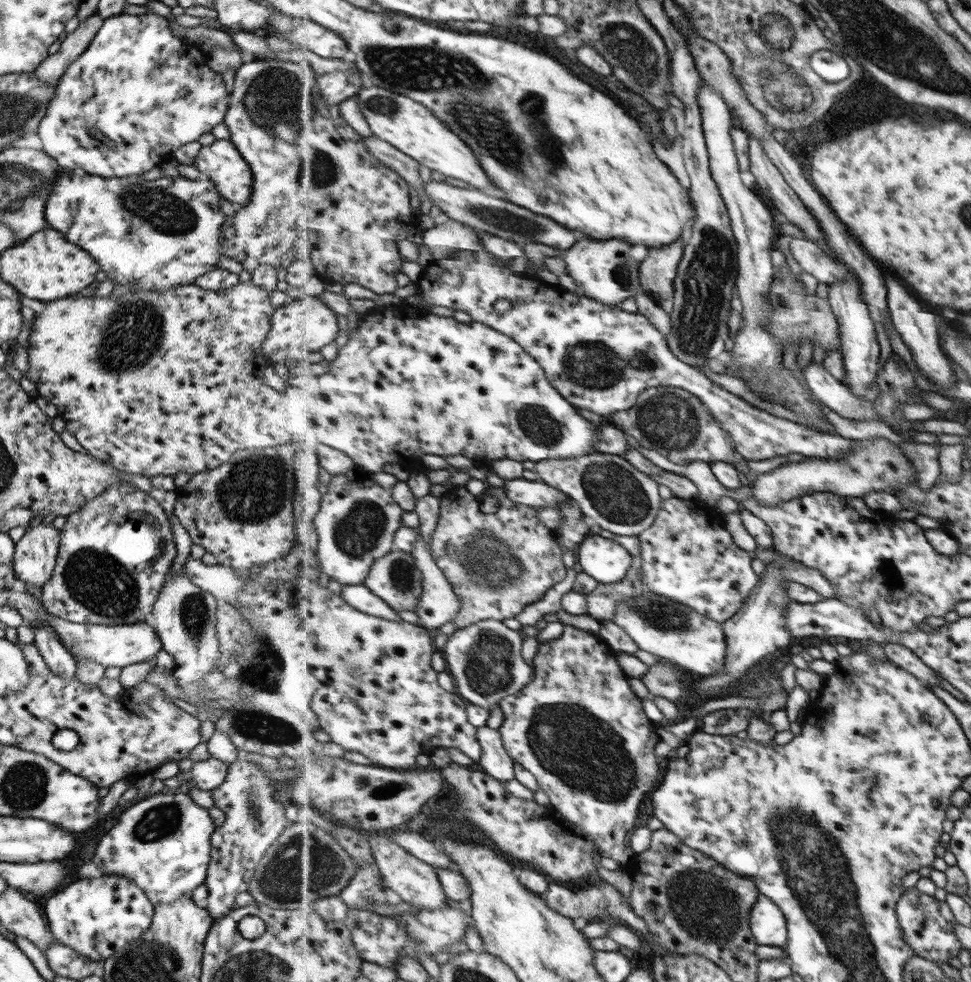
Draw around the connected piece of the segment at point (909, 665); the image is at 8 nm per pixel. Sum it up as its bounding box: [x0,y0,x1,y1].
[883,644,940,689]

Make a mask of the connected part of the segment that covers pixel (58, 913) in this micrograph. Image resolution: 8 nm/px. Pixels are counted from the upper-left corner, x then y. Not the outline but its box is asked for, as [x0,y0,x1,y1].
[39,874,154,962]

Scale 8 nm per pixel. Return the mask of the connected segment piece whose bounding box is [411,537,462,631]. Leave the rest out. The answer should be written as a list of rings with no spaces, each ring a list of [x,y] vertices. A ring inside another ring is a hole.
[[[419,537],[411,554],[424,574],[424,593],[415,610],[421,617],[421,626],[432,631],[447,622],[452,623],[461,610],[462,600],[445,573],[436,567],[422,537]]]

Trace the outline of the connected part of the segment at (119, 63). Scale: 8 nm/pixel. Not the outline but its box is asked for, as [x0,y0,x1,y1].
[36,13,228,178]

